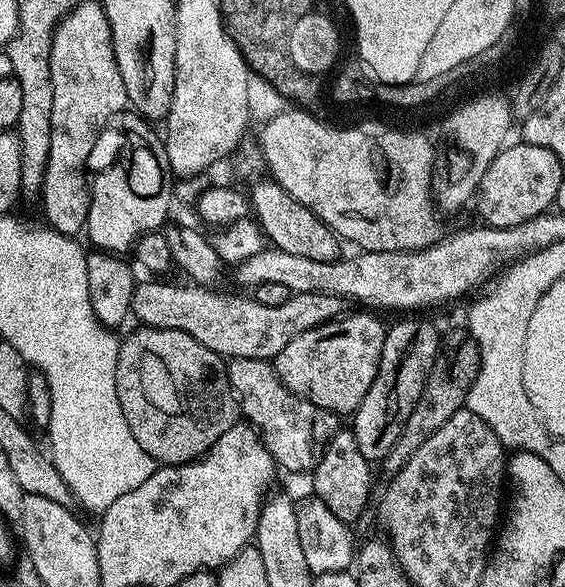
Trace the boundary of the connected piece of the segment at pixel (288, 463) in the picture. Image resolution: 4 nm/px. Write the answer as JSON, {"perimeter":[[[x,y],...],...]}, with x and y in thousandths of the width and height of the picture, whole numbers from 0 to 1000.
{"perimeter":[[[409,610],[400,615],[400,624],[409,663],[423,676],[428,707],[462,734],[462,746],[473,765],[478,767],[480,777],[485,779],[488,792],[494,792],[499,802],[503,797],[508,804],[556,806],[561,787],[570,780],[572,768],[579,765],[579,755],[604,734],[602,710],[568,692],[554,692],[554,685],[512,666],[496,651],[494,639],[487,634],[485,618],[448,610]]]}

